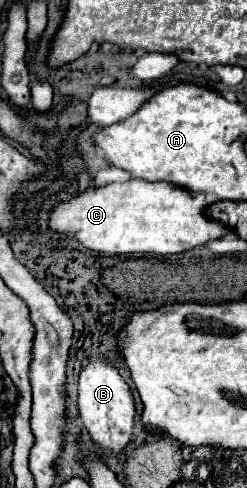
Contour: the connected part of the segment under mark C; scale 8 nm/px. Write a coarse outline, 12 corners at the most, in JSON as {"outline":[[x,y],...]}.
{"outline":[[171,183],[89,187],[49,231],[107,255],[173,255],[229,233]]}

